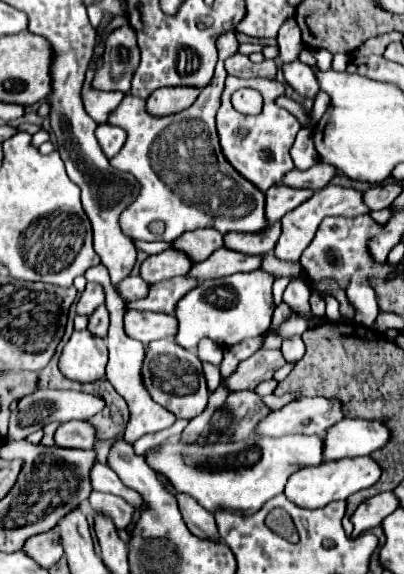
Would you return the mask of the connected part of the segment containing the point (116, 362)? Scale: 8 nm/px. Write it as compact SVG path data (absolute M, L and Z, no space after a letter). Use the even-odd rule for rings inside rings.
M100 263L100 265L90 267L84 277L88 281L100 283L104 287L104 291L106 291L106 305L110 309L114 309L114 311L110 311L110 331L108 331L108 337L106 337L106 345L108 345L108 351L110 351L110 361L108 361L108 367L106 367L106 379L126 399L126 403L130 407L130 419L128 419L128 425L126 425L126 431L124 431L124 439L134 443L136 439L140 439L146 433L156 433L156 431L162 431L162 429L174 425L176 417L172 413L168 413L162 405L152 401L150 393L144 389L144 381L142 381L140 369L142 369L142 363L144 363L144 357L146 357L146 347L140 341L130 339L124 333L124 323L122 323L124 301L114 293L114 287L112 287L110 277L108 277L108 269L104 269L104 265Z

